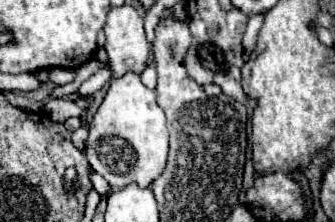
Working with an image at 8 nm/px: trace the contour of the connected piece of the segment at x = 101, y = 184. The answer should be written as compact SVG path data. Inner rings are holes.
M91 171L91 181L93 181L93 187L95 187L95 191L101 195L101 199L103 197L107 197L113 189L111 189L111 185L101 177L101 175L97 175L97 173L93 173Z

